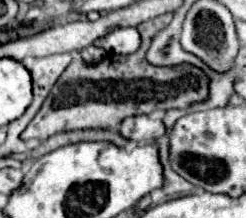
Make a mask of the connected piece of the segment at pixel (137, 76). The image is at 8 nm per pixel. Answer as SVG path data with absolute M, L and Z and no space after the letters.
M156 16L154 20L146 20L138 26L142 36L142 46L138 52L130 56L110 54L104 56L98 64L86 64L80 54L72 52L72 62L64 70L64 74L54 84L54 92L50 90L42 108L22 132L24 140L40 138L46 140L58 132L80 130L80 128L114 128L118 130L122 120L128 116L150 114L156 110L172 110L172 108L190 108L198 102L208 100L210 78L192 64L178 66L152 66L146 60L146 52L150 48L152 38L164 30L164 16Z

